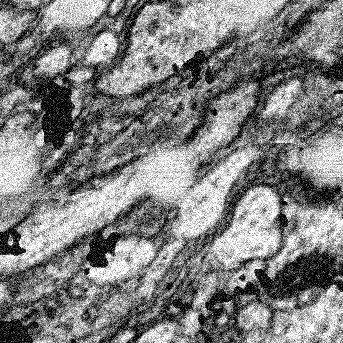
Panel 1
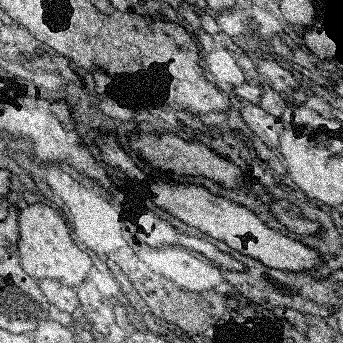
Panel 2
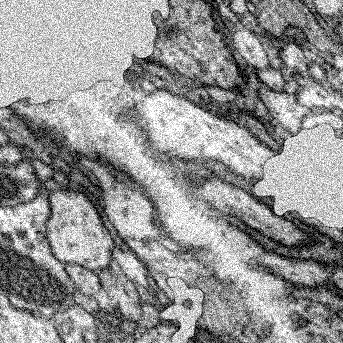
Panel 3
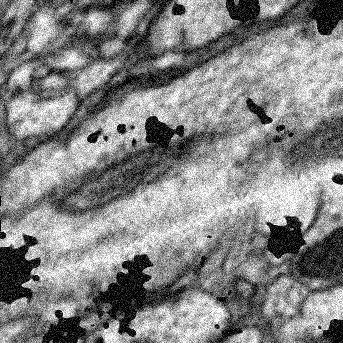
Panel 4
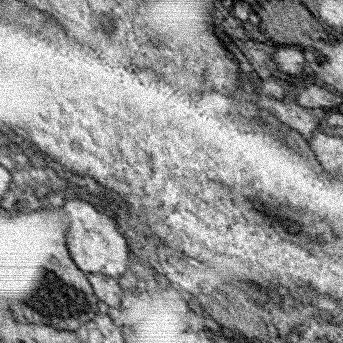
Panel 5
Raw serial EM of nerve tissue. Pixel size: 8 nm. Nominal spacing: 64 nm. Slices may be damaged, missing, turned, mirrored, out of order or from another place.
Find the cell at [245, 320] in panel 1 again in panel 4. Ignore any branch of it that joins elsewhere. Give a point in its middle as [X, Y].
[283, 300]

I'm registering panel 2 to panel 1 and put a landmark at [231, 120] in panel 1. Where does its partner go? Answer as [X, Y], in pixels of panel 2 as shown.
[102, 146]

